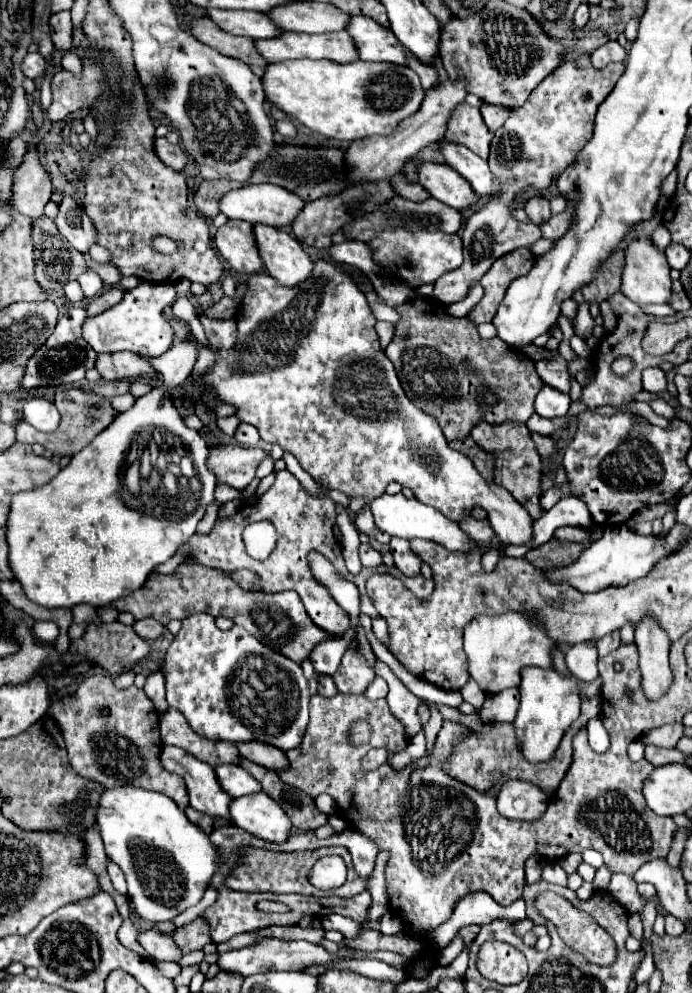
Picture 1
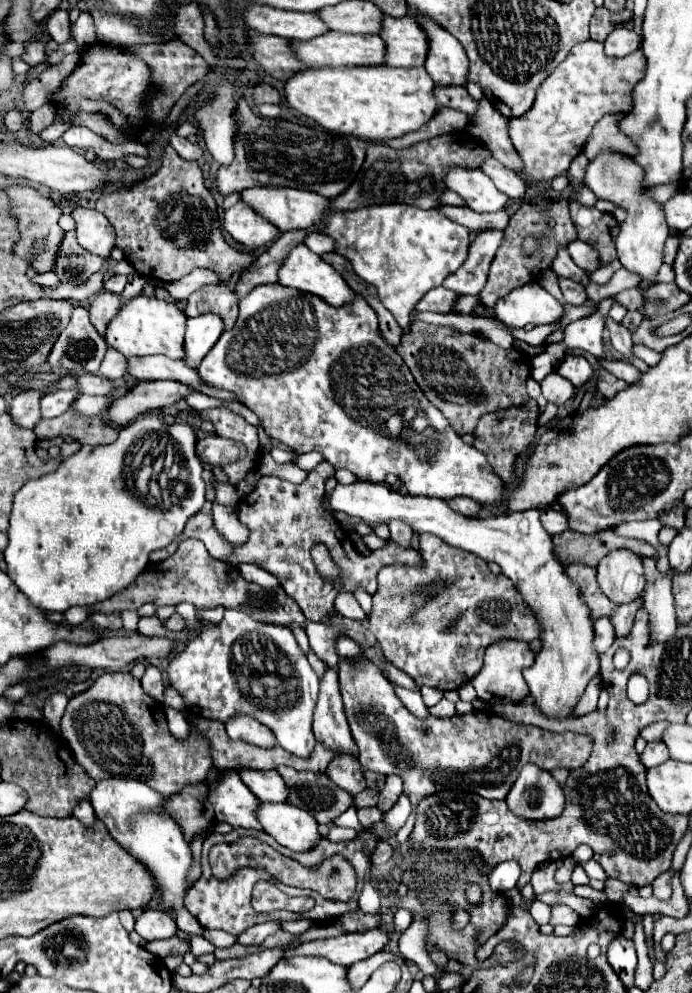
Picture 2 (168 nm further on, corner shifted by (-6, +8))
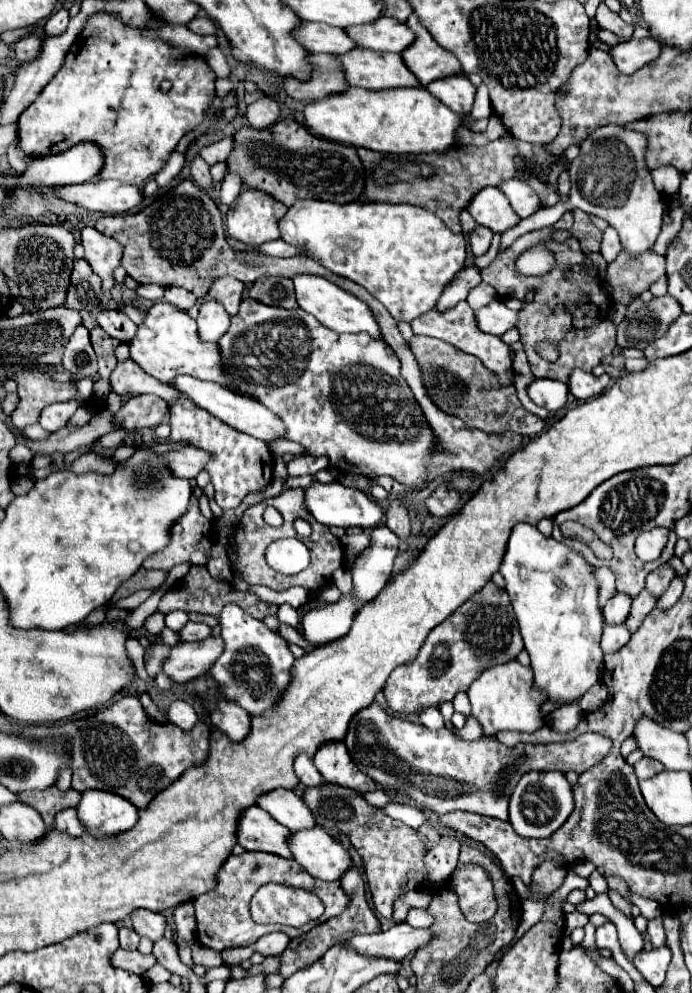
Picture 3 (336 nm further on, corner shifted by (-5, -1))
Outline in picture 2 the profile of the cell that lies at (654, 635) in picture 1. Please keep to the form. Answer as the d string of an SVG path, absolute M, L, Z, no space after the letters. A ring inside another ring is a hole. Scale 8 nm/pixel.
M644 558L644 608L650 614L652 640L666 642L676 632L672 576L660 574L652 558Z

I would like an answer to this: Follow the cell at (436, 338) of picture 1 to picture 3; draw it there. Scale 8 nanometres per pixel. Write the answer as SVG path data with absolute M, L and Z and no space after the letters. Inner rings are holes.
M415 335L409 341L409 347L419 361L429 399L447 415L459 417L467 427L475 427L487 433L515 431L525 437L537 437L537 433L545 429L545 421L529 413L521 405L515 387L499 387L499 379L495 379L495 373L487 371L483 363L479 363L479 359L475 359L473 355L463 355L463 351L451 347L449 343L421 335Z

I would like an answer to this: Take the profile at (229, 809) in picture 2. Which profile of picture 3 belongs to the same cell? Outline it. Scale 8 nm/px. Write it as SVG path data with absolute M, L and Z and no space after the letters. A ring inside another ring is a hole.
M257 805L247 807L243 815L239 815L237 843L247 851L265 851L291 859L287 833L287 827L277 823L267 811L259 809Z

